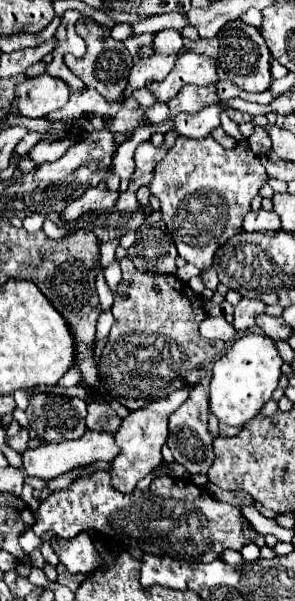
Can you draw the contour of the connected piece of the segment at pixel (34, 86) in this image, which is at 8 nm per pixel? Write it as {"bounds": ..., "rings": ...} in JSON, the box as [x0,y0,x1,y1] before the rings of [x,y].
{"bounds":[17,73,71,117],"rings":[[[47,73],[33,79],[25,79],[17,85],[17,107],[25,117],[45,117],[51,111],[61,109],[69,101],[71,89],[63,79]]]}

